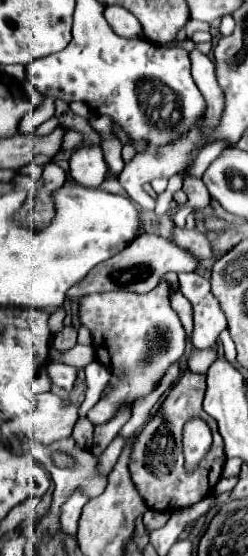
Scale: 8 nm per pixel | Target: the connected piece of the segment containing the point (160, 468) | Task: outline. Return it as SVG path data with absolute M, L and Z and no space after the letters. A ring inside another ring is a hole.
M186 372L178 380L176 388L162 402L160 414L152 422L148 422L148 426L144 426L144 430L140 432L140 436L136 440L136 446L134 446L132 458L130 458L130 474L132 474L132 482L134 482L136 490L140 492L142 500L152 510L168 512L168 510L176 510L176 508L194 506L196 502L206 498L212 492L212 488L218 484L218 480L222 478L222 468L226 462L224 442L218 434L216 422L212 422L212 416L208 416L202 408L204 390L206 390L206 376ZM194 416L200 416L208 424L212 424L214 442L212 442L212 450L204 458L204 472L186 474L184 456L182 456L182 426L188 418L194 418Z

